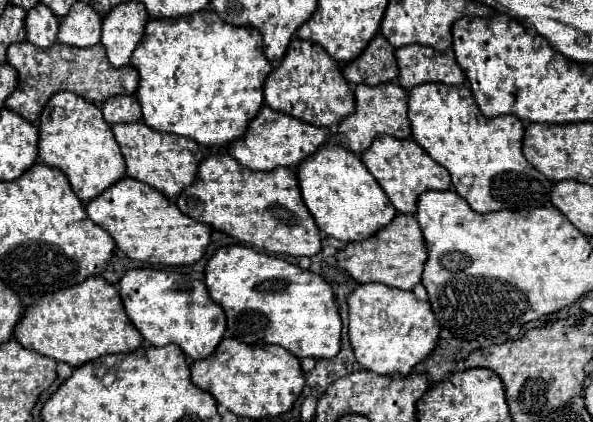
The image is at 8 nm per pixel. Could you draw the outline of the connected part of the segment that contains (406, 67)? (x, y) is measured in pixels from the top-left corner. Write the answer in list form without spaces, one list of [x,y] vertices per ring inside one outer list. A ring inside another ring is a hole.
[[[409,44],[395,50],[399,66],[399,86],[411,90],[417,84],[441,82],[441,84],[465,84],[465,74],[459,68],[453,50],[433,50],[421,44]]]

